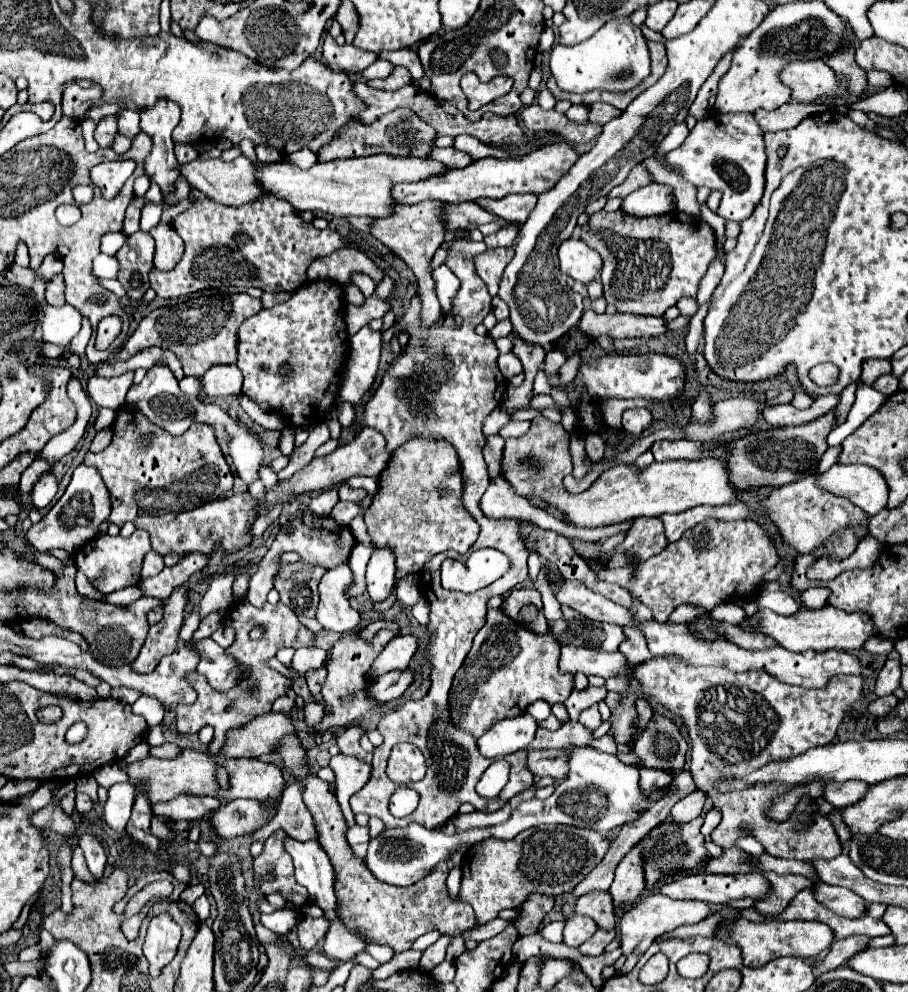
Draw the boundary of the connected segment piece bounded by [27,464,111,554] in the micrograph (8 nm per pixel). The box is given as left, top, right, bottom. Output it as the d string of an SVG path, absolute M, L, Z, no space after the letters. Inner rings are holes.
M81 464L73 470L73 478L71 478L65 494L41 518L41 522L31 526L27 538L39 552L45 552L45 550L51 550L51 548L63 548L65 552L75 554L89 540L99 536L99 526L103 522L107 522L109 514L111 514L109 490L105 488L99 472L95 468L89 468L89 466Z

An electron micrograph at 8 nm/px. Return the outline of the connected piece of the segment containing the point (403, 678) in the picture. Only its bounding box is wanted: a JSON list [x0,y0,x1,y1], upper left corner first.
[367,672,413,704]

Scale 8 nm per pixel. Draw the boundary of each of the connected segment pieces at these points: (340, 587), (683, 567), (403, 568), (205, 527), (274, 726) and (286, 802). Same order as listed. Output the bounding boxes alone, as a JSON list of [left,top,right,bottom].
[[317,564,361,632],[599,518,779,622],[365,436,479,576],[135,492,255,554],[221,712,293,758],[252,783,318,842]]

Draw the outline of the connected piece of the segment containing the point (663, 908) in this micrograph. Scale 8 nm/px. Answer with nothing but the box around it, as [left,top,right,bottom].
[621,894,711,974]

